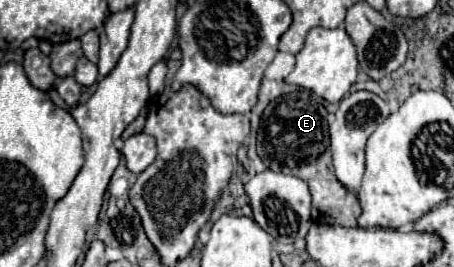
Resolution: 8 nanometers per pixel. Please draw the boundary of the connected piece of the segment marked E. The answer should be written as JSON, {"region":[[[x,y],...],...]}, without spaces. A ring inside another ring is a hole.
{"region":[[[297,90],[275,98],[261,116],[261,128],[257,132],[257,154],[263,164],[273,172],[283,172],[289,176],[297,176],[307,182],[311,196],[313,196],[313,220],[321,224],[339,224],[339,226],[357,226],[357,218],[361,216],[361,204],[353,190],[345,188],[335,172],[333,172],[333,158],[329,148],[329,128],[327,128],[327,110],[321,104],[323,100],[313,94],[311,90]]]}

